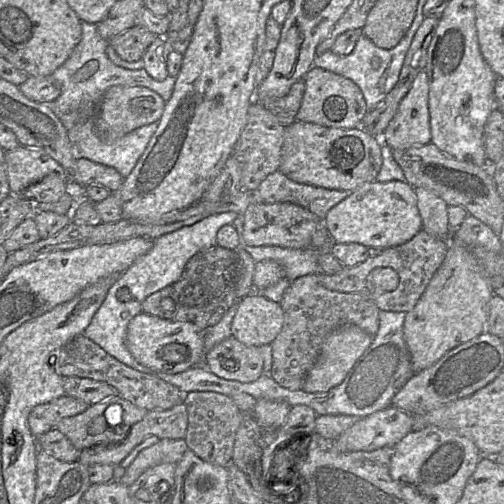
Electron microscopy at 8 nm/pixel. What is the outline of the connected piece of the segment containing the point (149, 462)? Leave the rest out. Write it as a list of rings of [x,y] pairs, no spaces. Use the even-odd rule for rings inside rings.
[[[160,439],[137,455],[119,481],[129,487],[144,471],[153,466],[163,463],[177,464],[187,449],[184,439]]]

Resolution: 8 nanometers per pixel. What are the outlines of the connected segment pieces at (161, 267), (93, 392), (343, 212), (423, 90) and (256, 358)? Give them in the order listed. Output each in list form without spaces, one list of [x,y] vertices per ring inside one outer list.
[[[235,212],[210,215],[191,226],[164,234],[153,241],[152,248],[140,256],[110,287],[105,300],[82,333],[121,363],[143,373],[154,373],[135,360],[126,345],[129,322],[142,311],[142,303],[151,294],[177,282],[189,259],[197,252],[217,244],[218,230],[238,217]]]
[[[64,377],[65,394],[92,405],[104,398],[118,396],[117,390],[103,381],[89,378]]]
[[[406,181],[364,183],[332,207],[323,221],[333,243],[359,243],[367,248],[395,247],[422,230],[415,188]]]
[[[421,71],[380,137],[381,142],[392,150],[431,143],[428,98],[428,76],[425,71]]]
[[[230,336],[204,355],[204,368],[216,376],[249,383],[264,372],[260,348],[247,346]]]

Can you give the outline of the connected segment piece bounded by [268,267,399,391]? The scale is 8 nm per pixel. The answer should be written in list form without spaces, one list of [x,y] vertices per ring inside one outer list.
[[[389,267],[373,269],[366,278],[366,292],[344,293],[331,291],[319,281],[319,273],[309,274],[290,281],[280,302],[284,313],[281,331],[271,343],[272,368],[269,375],[288,390],[300,390],[308,372],[316,363],[325,339],[343,325],[356,325],[374,336],[379,326],[379,308],[374,300],[381,294],[393,291],[399,284],[398,274]]]

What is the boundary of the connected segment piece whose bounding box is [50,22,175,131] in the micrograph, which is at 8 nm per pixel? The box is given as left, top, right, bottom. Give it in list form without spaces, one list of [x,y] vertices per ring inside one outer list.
[[[81,22],[81,28],[80,42],[75,46],[68,59],[52,75],[60,83],[61,93],[50,105],[67,131],[77,125],[79,117],[82,120],[93,119],[94,121],[98,104],[111,84],[124,83],[129,87],[146,87],[159,94],[166,102],[170,99],[175,78],[168,76],[163,81],[157,81],[150,77],[144,68],[128,70],[115,65],[106,53],[109,41],[101,37],[97,25]]]

